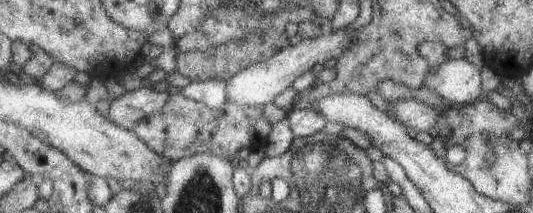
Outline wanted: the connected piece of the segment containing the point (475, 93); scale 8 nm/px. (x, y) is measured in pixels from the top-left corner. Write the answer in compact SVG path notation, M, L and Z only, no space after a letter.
M466 58L452 59L439 68L431 68L425 87L440 94L449 106L464 106L480 101L482 97L481 68Z

